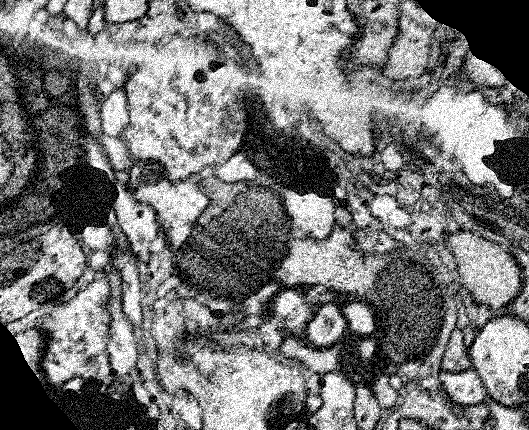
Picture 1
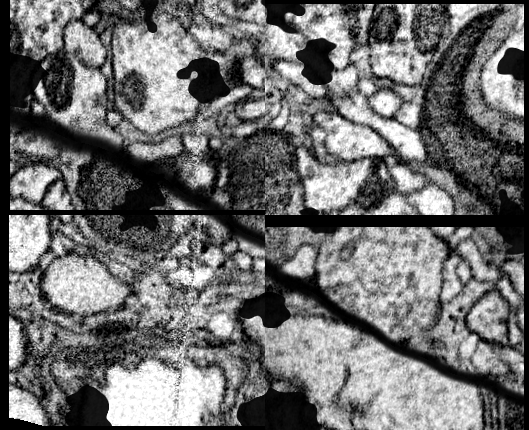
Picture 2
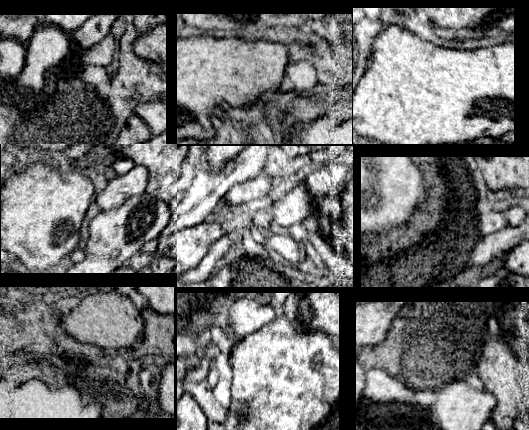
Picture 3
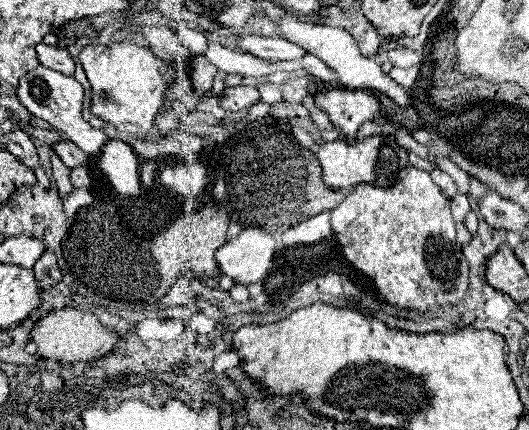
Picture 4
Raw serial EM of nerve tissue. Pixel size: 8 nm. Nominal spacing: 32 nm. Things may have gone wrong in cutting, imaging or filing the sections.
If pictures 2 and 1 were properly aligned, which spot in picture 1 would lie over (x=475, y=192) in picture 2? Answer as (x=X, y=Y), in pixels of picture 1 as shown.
(x=81, y=103)

